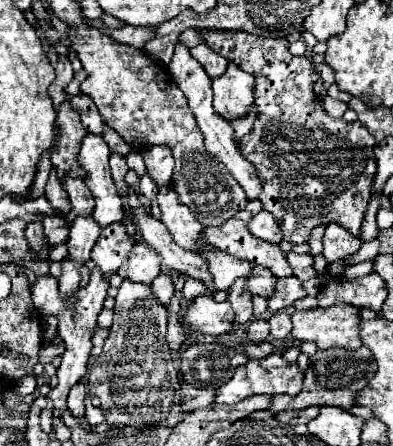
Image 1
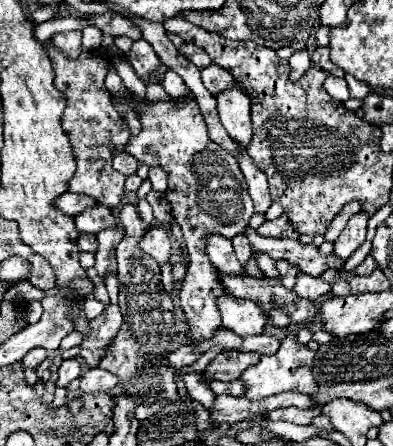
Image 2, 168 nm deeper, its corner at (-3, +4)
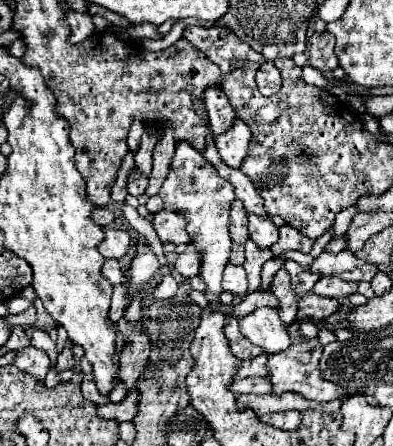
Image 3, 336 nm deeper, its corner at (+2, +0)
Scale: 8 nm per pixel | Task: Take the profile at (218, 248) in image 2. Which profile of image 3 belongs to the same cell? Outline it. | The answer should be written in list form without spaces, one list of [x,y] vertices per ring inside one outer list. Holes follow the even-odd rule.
[[[227,264],[223,270],[223,288],[241,296],[247,292],[247,276],[243,266],[235,266],[235,264]]]

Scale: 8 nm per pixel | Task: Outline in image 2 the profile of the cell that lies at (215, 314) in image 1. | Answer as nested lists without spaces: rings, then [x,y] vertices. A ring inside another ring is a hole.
[[[222,296],[218,298],[218,308],[222,314],[222,326],[230,328],[238,336],[262,334],[268,324],[268,314],[256,306],[254,300]]]

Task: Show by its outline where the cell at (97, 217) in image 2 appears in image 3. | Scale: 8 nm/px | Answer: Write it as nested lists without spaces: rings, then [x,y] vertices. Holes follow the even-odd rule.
[[[103,228],[105,240],[97,246],[97,250],[105,256],[105,258],[121,258],[127,252],[127,246],[131,242],[129,234],[123,230],[111,230],[111,228]]]

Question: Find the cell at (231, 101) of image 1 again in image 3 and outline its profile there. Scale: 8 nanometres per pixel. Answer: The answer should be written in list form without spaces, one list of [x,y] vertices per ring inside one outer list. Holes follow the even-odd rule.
[[[237,116],[233,118],[233,124],[231,128],[227,128],[227,132],[215,136],[215,144],[217,144],[221,158],[233,168],[239,168],[241,160],[247,156],[249,140],[251,140],[251,132],[247,124],[239,120]]]

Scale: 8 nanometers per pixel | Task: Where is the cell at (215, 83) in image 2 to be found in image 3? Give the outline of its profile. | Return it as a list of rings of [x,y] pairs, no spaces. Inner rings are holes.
[[[209,86],[203,92],[203,100],[205,100],[207,112],[209,112],[209,122],[211,122],[213,132],[215,134],[225,132],[231,126],[231,120],[233,120],[233,114],[235,114],[227,96],[225,96],[225,92],[217,86]]]

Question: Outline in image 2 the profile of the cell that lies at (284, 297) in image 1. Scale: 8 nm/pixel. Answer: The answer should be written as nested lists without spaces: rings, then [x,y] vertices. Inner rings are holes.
[[[300,274],[298,280],[296,280],[296,294],[302,296],[302,298],[308,298],[308,300],[320,300],[324,298],[326,294],[330,294],[332,286],[328,282],[324,282],[322,278],[314,278],[314,276],[308,276],[308,274]]]

